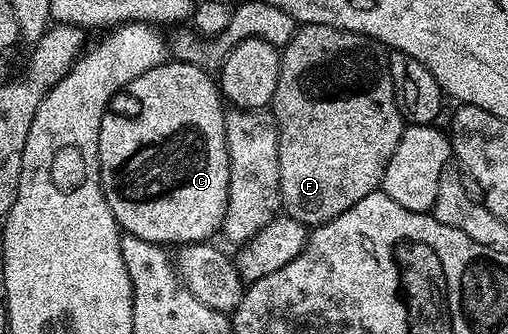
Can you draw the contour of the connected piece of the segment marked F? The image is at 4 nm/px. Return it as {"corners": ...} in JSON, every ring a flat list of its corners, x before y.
{"corners":[[317,23,303,24,297,30,295,37,282,48,278,85,274,89,270,110,280,126,280,206,283,214,294,217,305,225,328,223,334,217,346,213,350,205,358,205,362,197,366,197,371,191,380,187,382,177,386,173,386,165,390,165,390,157,394,157,394,149,398,149,398,141,406,126,404,117,396,104,396,90,388,64,389,54,389,48,379,43,377,39,370,38,369,35,362,35,358,31,343,31,337,27]]}

